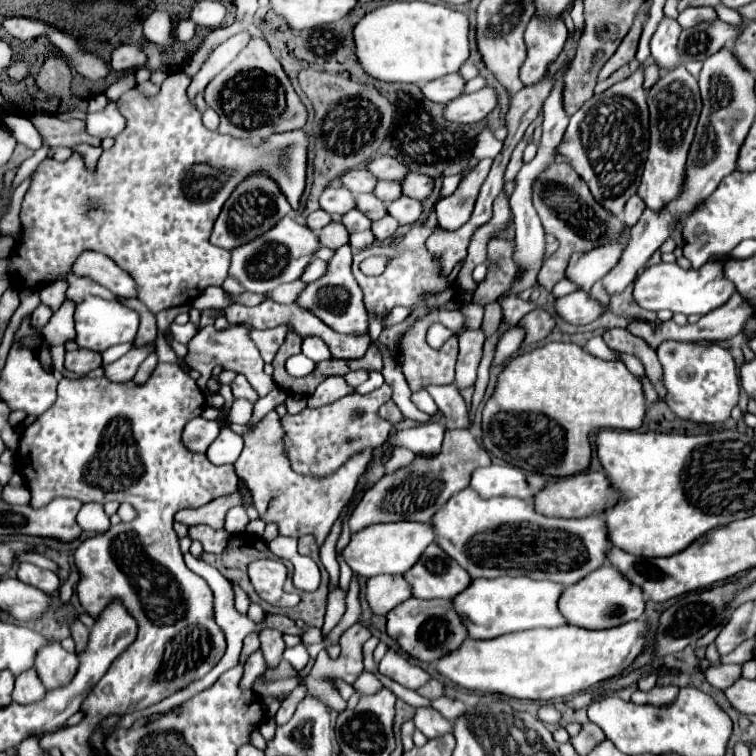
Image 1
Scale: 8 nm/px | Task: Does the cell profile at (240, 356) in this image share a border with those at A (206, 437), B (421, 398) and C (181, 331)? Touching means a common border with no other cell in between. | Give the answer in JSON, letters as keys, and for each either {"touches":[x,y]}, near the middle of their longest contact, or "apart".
{"A":"apart","B":"apart","C":{"touches":[193,336]}}

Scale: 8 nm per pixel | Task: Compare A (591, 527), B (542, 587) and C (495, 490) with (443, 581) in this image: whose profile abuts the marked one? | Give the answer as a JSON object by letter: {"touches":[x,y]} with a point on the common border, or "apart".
{"A":{"touches":[454,559]},"B":{"touches":[463,590]},"C":"apart"}

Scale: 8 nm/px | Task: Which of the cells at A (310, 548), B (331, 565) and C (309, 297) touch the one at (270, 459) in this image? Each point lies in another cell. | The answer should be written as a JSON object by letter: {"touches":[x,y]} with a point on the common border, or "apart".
{"A":{"touches":[311,537]},"B":{"touches":[329,532]},"C":"apart"}

